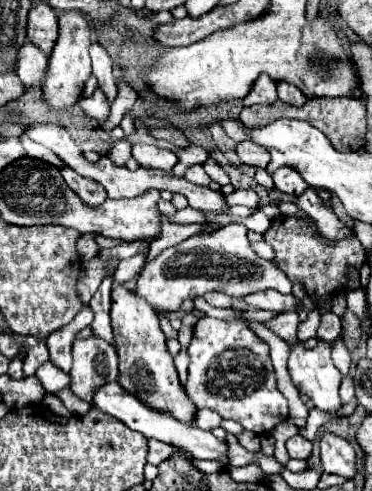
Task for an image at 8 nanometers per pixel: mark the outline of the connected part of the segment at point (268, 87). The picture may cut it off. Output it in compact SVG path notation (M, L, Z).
M262 74L256 84L252 86L250 94L242 100L244 106L254 106L254 104L272 104L274 100L278 98L278 92L276 92L276 84L270 80L270 76Z

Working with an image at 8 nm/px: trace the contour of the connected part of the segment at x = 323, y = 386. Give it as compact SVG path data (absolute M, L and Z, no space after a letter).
M302 342L290 346L290 360L288 360L288 372L292 376L292 384L306 394L314 406L322 412L332 412L336 414L342 408L342 400L338 396L338 388L340 388L340 380L342 376L338 374L338 368L334 368L332 364L332 354L330 354L330 344L318 344L318 348L314 350L306 350L302 346Z

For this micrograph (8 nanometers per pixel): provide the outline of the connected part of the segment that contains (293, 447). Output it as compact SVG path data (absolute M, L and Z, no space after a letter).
M300 434L292 436L292 438L286 442L286 448L288 448L290 458L298 458L298 460L308 460L310 454L312 454L312 442L306 440L306 438L300 436Z

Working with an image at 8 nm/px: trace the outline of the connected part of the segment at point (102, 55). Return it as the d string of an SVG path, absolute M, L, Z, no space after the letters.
M94 42L90 46L90 56L92 56L92 64L94 64L94 76L98 78L100 88L108 96L108 102L114 102L114 98L118 94L118 88L116 88L116 80L112 76L112 58L110 58L110 54L104 50L104 46L100 42Z

